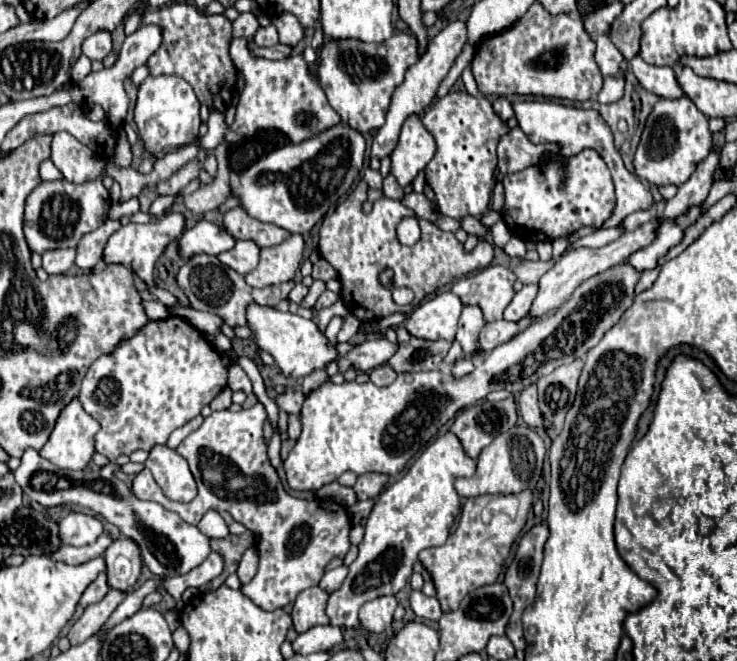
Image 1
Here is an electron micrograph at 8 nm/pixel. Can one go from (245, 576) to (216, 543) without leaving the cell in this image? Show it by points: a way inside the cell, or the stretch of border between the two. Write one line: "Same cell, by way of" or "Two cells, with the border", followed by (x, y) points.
Two cells, with the border (237, 573), (238, 566), (242, 561), (242, 556), (244, 555), (244, 552), (246, 552), (246, 550), (252, 546)

